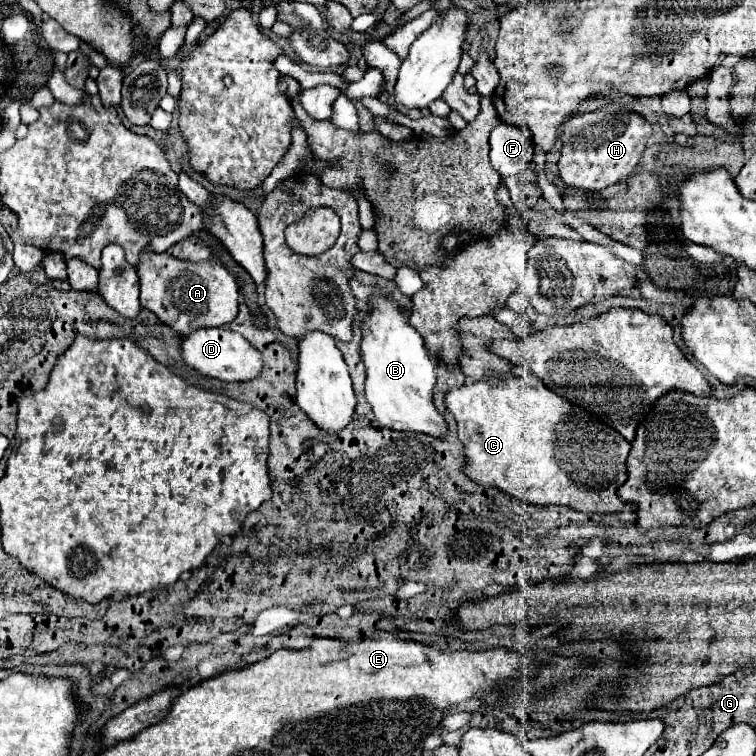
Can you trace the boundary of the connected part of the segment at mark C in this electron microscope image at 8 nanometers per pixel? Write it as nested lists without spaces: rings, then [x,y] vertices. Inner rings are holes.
[[[517,368],[517,374],[509,378],[487,378],[471,386],[453,388],[445,396],[449,412],[457,418],[459,440],[465,444],[467,466],[465,474],[483,486],[497,488],[507,496],[535,506],[567,506],[585,514],[607,512],[633,512],[637,506],[623,502],[617,496],[617,488],[627,480],[627,456],[631,442],[627,442],[617,430],[605,428],[603,422],[593,418],[585,408],[571,404],[569,400],[551,392],[531,372]],[[497,382],[497,388],[491,384]]]

